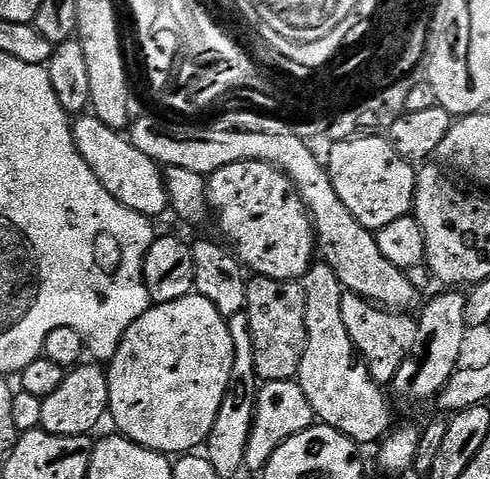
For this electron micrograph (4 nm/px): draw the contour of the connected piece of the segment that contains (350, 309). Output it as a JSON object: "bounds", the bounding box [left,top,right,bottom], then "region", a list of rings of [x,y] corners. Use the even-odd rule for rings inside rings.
{"bounds":[341,293,419,384],"region":[[[344,293],[341,300],[341,316],[345,319],[345,328],[349,328],[351,343],[354,344],[358,357],[362,358],[369,372],[380,384],[394,383],[401,364],[415,351],[419,339],[419,323],[407,312],[392,312],[375,305],[367,299]]]}

